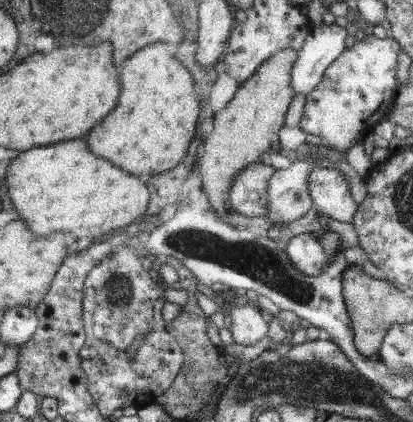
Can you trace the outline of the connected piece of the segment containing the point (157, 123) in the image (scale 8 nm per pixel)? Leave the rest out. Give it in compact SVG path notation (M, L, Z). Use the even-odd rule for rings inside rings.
M156 42L146 47L140 47L133 52L130 58L122 64L120 70L120 104L112 108L108 116L92 132L86 136L88 148L92 148L94 156L100 156L122 172L130 176L146 178L148 175L158 175L174 168L186 155L186 146L190 144L196 128L196 119L199 119L198 94L194 89L194 81L183 64L179 63L173 55L166 54L164 42Z

